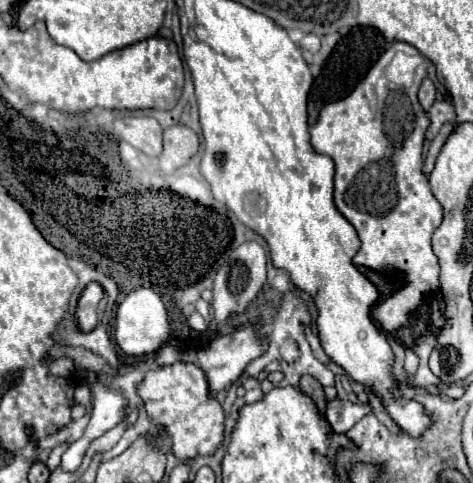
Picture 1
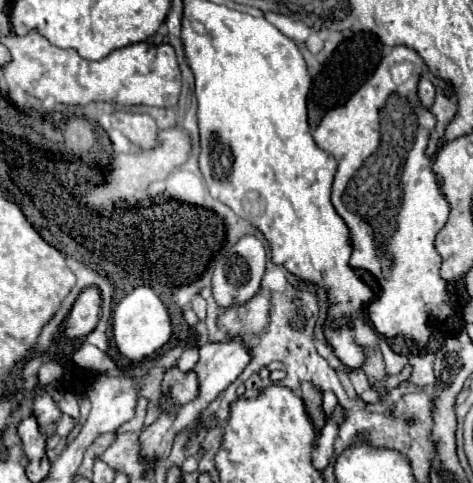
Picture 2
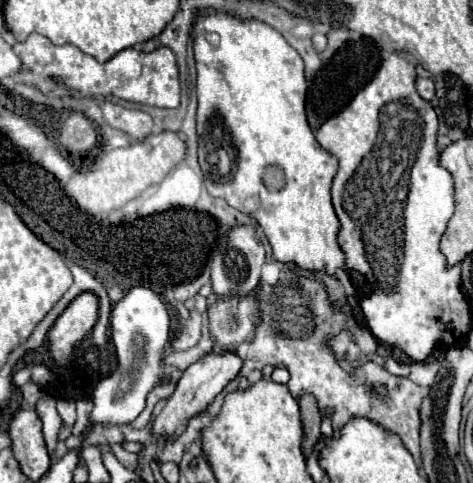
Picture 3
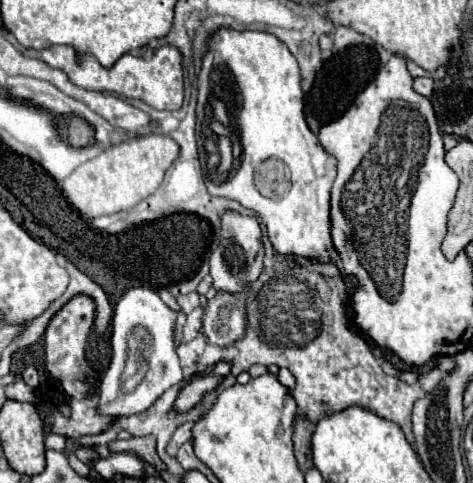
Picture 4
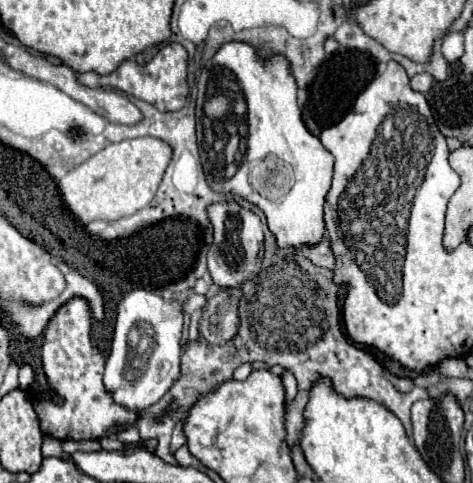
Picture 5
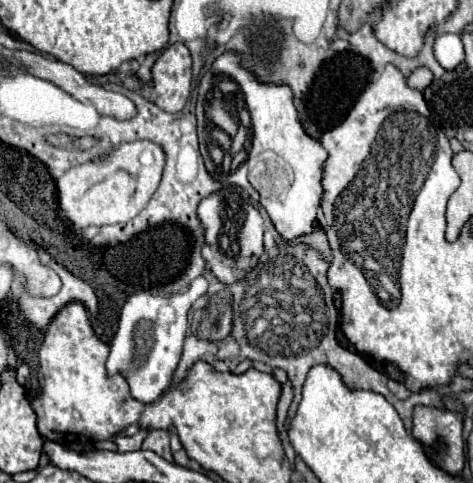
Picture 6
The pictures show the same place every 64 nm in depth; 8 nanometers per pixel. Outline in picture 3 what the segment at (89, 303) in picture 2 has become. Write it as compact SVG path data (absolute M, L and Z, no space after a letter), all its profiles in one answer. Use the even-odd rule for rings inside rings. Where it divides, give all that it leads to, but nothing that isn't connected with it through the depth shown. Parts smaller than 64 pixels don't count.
M82 292L70 302L64 314L54 322L48 332L52 356L58 366L66 366L78 342L94 328L98 320L98 296L94 292Z

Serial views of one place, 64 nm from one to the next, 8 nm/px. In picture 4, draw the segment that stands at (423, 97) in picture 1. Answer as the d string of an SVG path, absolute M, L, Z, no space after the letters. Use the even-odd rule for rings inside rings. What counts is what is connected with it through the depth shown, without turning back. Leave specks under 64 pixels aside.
M428 76L426 78L414 78L414 90L422 96L432 96L432 92L434 92L432 78L428 78Z

